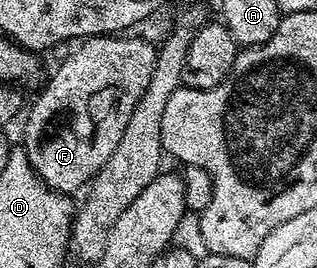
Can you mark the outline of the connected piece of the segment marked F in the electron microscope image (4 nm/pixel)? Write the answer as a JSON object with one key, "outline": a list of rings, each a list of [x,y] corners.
{"outline":[[[107,35],[105,37],[88,37],[85,38],[77,47],[71,48],[70,54],[63,61],[57,62],[54,74],[45,78],[44,84],[41,86],[42,94],[34,101],[34,106],[25,114],[26,130],[22,133],[21,148],[26,150],[26,158],[28,163],[36,171],[36,175],[50,189],[56,190],[58,193],[74,195],[78,188],[89,186],[95,175],[100,171],[100,167],[104,167],[108,163],[108,159],[112,155],[112,151],[116,151],[116,143],[120,143],[120,135],[124,135],[124,127],[128,127],[128,119],[132,115],[132,111],[136,107],[136,103],[140,99],[140,95],[144,95],[144,87],[148,87],[148,79],[152,79],[152,71],[154,70],[154,59],[156,56],[155,46],[149,45],[142,37],[130,37],[134,35]]]}

